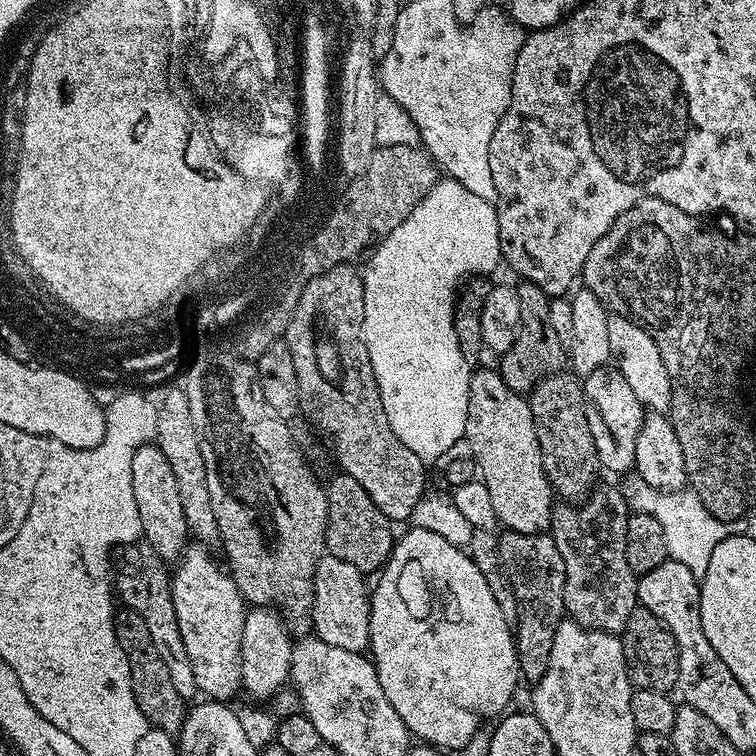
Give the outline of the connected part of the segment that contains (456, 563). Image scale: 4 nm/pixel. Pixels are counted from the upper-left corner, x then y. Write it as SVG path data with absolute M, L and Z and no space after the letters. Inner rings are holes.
M409 527L407 531L408 533L401 540L399 537L393 543L392 552L378 573L380 581L377 582L376 588L374 584L370 592L372 606L370 638L368 639L370 659L376 665L378 682L382 682L382 690L386 694L386 698L390 698L390 706L394 706L394 710L398 710L398 718L402 718L402 722L415 739L416 736L420 739L417 741L441 750L461 748L466 746L466 742L470 742L470 738L474 738L474 734L479 728L483 728L489 723L487 720L491 716L499 717L505 711L503 708L511 702L512 695L516 692L516 680L519 681L521 675L520 663L516 661L514 632L510 627L510 621L502 614L502 606L498 606L490 586L486 586L486 578L482 578L482 570L478 570L478 566L463 547L452 545L441 535L431 533L430 530Z

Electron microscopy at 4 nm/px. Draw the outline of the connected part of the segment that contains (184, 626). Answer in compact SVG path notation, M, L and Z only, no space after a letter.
M199 542L189 543L175 565L176 573L170 576L174 598L174 614L178 614L178 630L182 630L182 642L186 642L186 655L190 658L190 670L194 670L197 693L204 692L209 701L228 702L242 688L242 626L246 601L238 590L231 572L208 553L209 549Z

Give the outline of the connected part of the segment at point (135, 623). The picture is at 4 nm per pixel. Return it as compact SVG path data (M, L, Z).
M124 606L115 613L114 634L118 638L118 646L122 646L122 654L130 666L130 682L134 690L134 698L148 719L149 725L161 728L173 734L179 733L184 724L186 702L174 690L174 682L170 679L170 670L166 670L166 662L162 662L162 654L154 646L150 638L150 630L146 626L144 613L135 612L133 608Z

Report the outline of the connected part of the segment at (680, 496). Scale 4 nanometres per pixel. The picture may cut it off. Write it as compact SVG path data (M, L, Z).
M628 478L622 484L624 501L628 503L632 512L645 512L654 518L662 526L662 534L666 534L666 550L669 557L682 566L698 581L703 580L706 574L706 566L710 566L710 554L714 546L720 540L730 535L730 528L723 520L715 520L710 510L698 498L698 494L691 490L661 490L651 488L646 481L639 478Z

